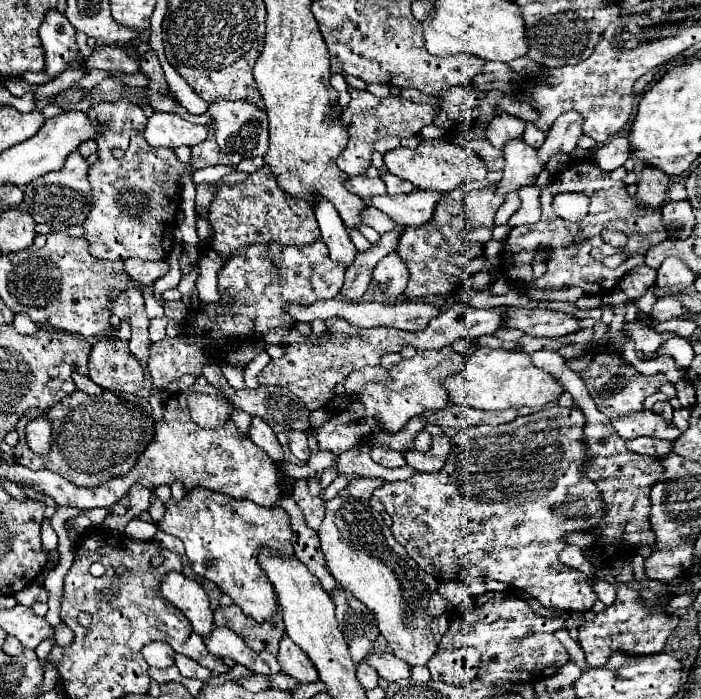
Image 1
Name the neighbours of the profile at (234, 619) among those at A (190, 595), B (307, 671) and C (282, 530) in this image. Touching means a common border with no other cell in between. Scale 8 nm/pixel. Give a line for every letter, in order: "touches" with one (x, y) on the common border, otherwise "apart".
A: touches (212, 618)
B: touches (279, 643)
C: touches (252, 616)

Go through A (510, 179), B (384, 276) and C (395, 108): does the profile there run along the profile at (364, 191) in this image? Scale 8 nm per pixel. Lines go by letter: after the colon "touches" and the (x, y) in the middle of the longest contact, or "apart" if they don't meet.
A: apart
B: apart
C: touches (356, 174)

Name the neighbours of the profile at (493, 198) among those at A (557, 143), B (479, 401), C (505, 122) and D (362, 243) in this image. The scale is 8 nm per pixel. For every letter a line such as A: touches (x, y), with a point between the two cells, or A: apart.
A: apart
B: apart
C: apart
D: apart

